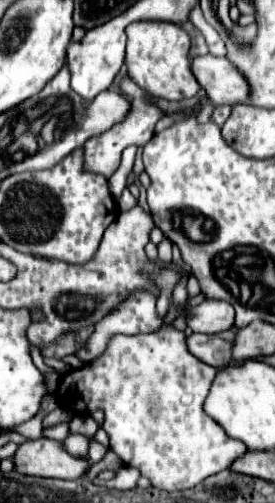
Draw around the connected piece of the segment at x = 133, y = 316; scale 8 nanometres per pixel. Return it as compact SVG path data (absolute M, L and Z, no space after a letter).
M136 289L134 293L130 293L130 297L126 297L116 309L112 309L108 315L104 315L96 325L94 325L94 333L88 337L86 345L82 349L78 349L74 355L82 361L88 363L94 357L98 357L104 347L106 341L114 335L114 333L126 333L126 335L138 335L138 333L156 333L164 323L164 317L158 315L156 311L156 299L152 293L148 293L146 289Z

